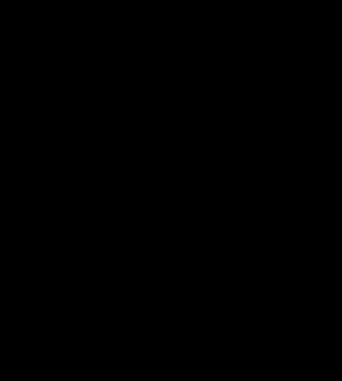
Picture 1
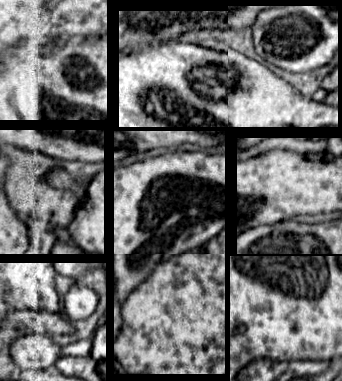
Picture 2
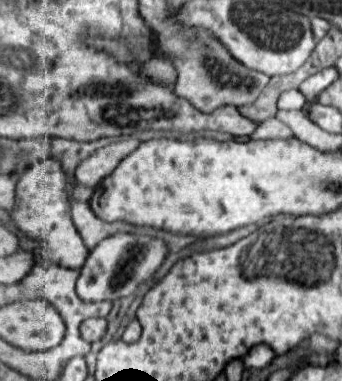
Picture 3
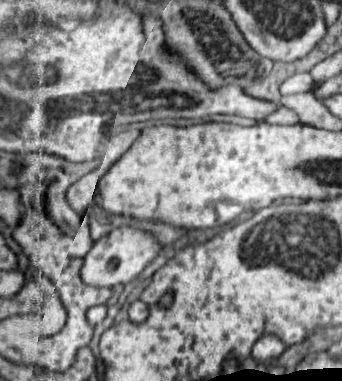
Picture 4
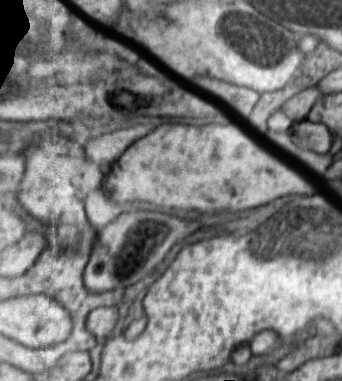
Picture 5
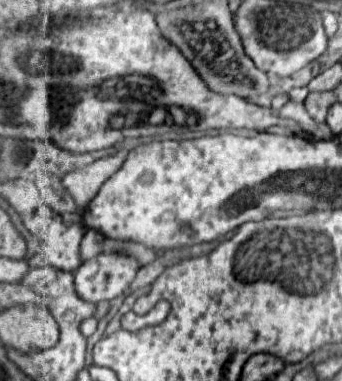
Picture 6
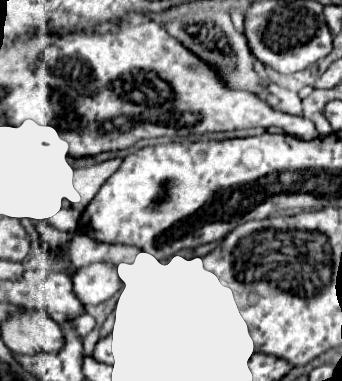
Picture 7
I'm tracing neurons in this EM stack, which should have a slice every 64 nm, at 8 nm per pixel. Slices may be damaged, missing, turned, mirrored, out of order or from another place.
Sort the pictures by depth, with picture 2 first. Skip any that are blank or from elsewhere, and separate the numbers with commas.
2, 7, 6, 4, 3, 5

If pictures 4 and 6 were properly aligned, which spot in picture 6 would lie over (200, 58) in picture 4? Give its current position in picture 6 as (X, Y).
(195, 72)

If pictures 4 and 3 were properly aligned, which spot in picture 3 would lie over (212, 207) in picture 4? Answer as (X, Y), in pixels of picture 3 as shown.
(207, 221)

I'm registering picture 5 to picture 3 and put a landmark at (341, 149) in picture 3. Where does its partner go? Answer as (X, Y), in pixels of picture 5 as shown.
(329, 169)

